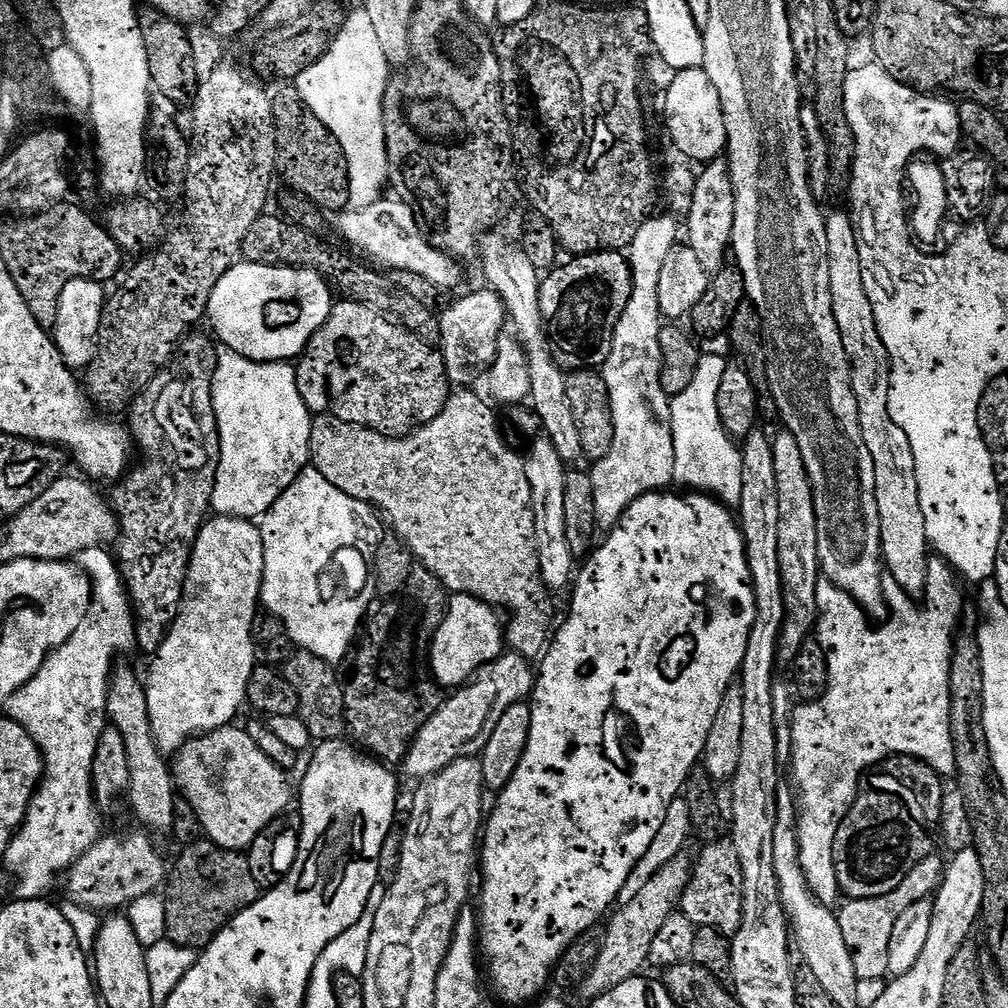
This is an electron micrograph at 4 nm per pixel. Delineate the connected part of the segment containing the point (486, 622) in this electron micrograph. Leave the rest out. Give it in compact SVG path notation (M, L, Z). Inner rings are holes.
M456 594L447 601L446 607L444 609L444 616L440 620L440 625L436 631L436 636L432 640L432 647L428 654L428 664L430 665L430 675L437 684L440 685L441 689L444 690L455 690L471 681L472 677L475 676L476 672L480 668L484 668L486 665L491 664L492 661L499 658L500 655L505 651L506 648L506 632L502 627L502 620L500 624L501 613L497 609L493 608L491 604L488 604L484 600L479 600L476 596L466 596L463 594Z

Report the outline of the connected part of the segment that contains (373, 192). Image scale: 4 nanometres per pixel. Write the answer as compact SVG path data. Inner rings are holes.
M363 10L356 12L356 29L352 32L352 56L335 56L329 54L320 59L319 64L313 68L305 70L301 76L297 76L294 87L297 88L299 99L303 100L305 106L314 113L338 138L342 150L346 154L348 163L348 177L350 186L348 187L349 201L363 206L373 204L382 199L380 192L389 183L388 179L388 151L386 150L386 130L384 129L384 97L389 95L388 71L390 65L386 54L382 54L382 46L378 43L378 34L374 31L370 17Z

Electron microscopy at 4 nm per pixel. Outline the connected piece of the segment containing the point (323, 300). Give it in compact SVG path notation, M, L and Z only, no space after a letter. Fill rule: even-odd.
M237 262L232 268L226 270L222 278L218 279L218 284L214 288L210 296L208 311L206 315L207 323L212 323L211 331L214 333L215 339L229 352L237 352L242 358L253 360L259 364L278 364L281 362L292 362L303 353L304 349L308 347L312 340L312 335L324 325L326 318L332 312L334 303L334 292L327 280L320 274L320 272L312 268L295 268L293 266L277 266L275 264L250 264L247 262Z

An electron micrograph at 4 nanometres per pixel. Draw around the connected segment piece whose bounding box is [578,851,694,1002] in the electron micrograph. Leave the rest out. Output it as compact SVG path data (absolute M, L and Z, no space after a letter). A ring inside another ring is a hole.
M687 851L679 852L630 902L620 904L611 913L612 921L608 929L602 932L600 953L594 962L594 966L588 972L588 977L578 986L578 993L585 1002L591 1002L602 994L614 990L622 982L626 982L631 976L639 976L645 971L648 964L650 946L654 943L654 934L662 930L666 918L670 918L677 911L678 905L684 896L685 889L694 871L693 857L688 857ZM616 912L616 913L615 913Z

